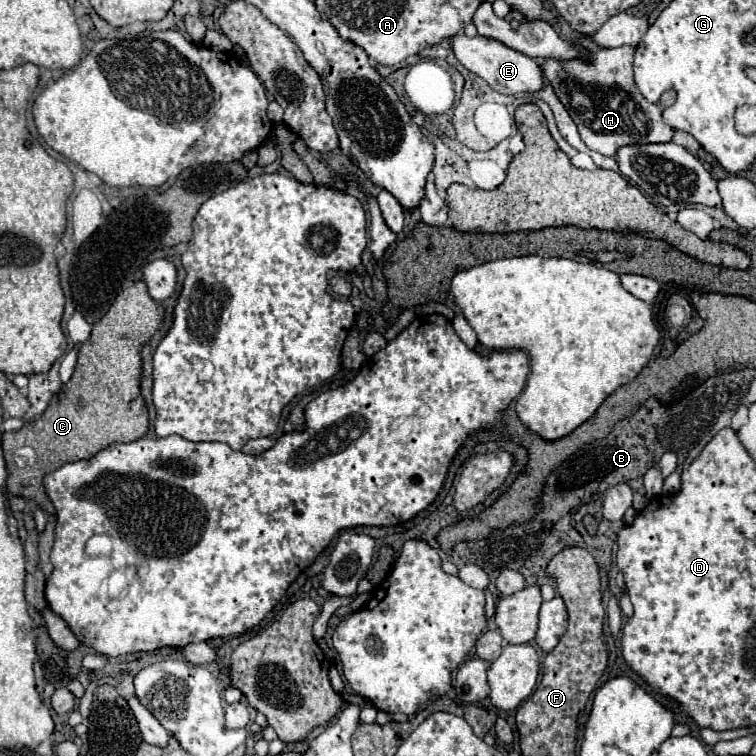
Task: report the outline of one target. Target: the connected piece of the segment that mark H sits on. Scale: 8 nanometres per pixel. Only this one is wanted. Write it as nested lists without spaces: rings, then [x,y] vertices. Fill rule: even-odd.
[[[624,45],[616,49],[600,49],[588,59],[574,59],[556,63],[546,59],[542,65],[546,81],[574,119],[582,141],[602,155],[612,157],[616,147],[632,143],[666,143],[672,141],[674,129],[662,121],[662,107],[648,103],[632,79],[634,47]]]

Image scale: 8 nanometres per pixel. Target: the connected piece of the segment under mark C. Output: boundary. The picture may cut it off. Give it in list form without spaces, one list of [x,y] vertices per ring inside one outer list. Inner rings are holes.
[[[144,281],[134,283],[132,287],[124,289],[108,313],[94,325],[94,331],[90,339],[80,347],[78,351],[78,365],[74,369],[72,379],[62,385],[62,389],[52,397],[48,409],[42,413],[40,419],[34,421],[36,431],[14,431],[14,433],[4,433],[2,435],[2,447],[4,447],[4,459],[6,459],[6,469],[8,469],[8,491],[14,495],[20,495],[28,501],[36,501],[40,507],[44,499],[44,477],[64,463],[70,461],[80,461],[80,459],[90,459],[104,447],[112,443],[128,443],[136,441],[146,435],[148,431],[148,407],[144,397],[140,395],[140,375],[142,375],[142,347],[152,339],[152,335],[160,329],[164,321],[166,309],[152,301],[148,287]]]

